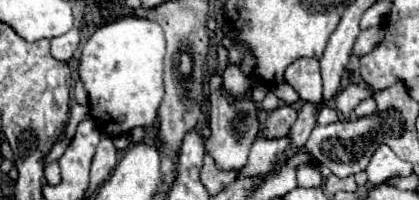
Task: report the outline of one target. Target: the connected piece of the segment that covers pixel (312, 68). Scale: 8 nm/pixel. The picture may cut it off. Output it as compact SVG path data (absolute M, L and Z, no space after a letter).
M318 59L294 61L286 69L284 79L288 85L292 85L296 89L296 93L302 97L302 101L312 103L312 105L322 103L322 77L320 77Z

